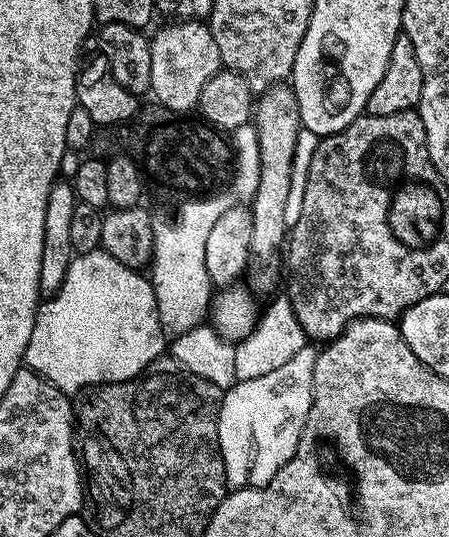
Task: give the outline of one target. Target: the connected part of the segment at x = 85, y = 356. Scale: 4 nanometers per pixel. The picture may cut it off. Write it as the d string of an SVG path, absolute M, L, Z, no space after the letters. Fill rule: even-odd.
M99 248L87 254L75 254L60 292L39 305L38 312L34 315L34 327L24 362L41 378L51 382L57 390L67 396L74 396L87 386L135 378L148 368L148 364L163 357L167 346L168 338L160 324L156 296L149 277L122 266L120 260L113 258L107 250Z

